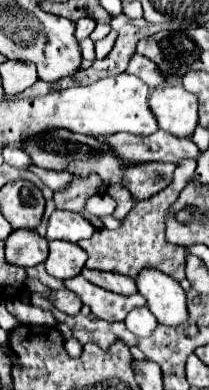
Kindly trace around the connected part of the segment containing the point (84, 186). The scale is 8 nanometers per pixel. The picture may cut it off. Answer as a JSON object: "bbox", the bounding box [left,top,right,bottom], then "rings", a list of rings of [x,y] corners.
{"bbox":[54,174,104,228],"rings":[[[88,174],[88,176],[72,176],[72,182],[68,184],[68,188],[64,188],[62,192],[54,192],[54,202],[56,208],[60,210],[72,210],[82,214],[94,228],[102,228],[102,220],[94,214],[86,212],[86,200],[90,196],[94,196],[98,192],[98,188],[104,182],[100,180],[98,174]]]}

